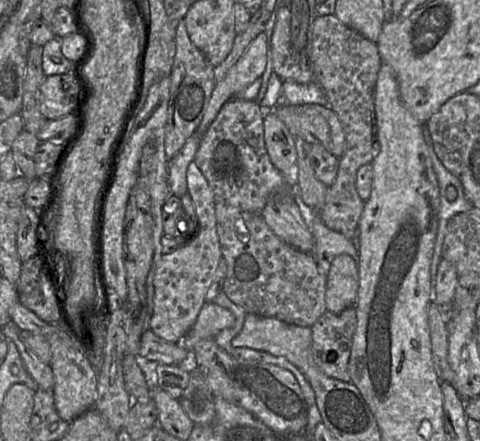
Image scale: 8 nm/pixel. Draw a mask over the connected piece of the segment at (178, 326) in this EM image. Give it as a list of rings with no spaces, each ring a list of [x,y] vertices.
[[[191,162],[187,169],[187,189],[199,224],[197,235],[185,247],[162,256],[154,277],[153,312],[150,330],[162,340],[181,344],[208,303],[207,294],[222,259],[216,226],[215,195],[201,170]]]

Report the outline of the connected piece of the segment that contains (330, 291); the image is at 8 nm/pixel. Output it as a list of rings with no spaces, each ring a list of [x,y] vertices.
[[[347,254],[336,256],[327,275],[327,311],[340,313],[353,306],[357,299],[358,288],[358,263]]]

